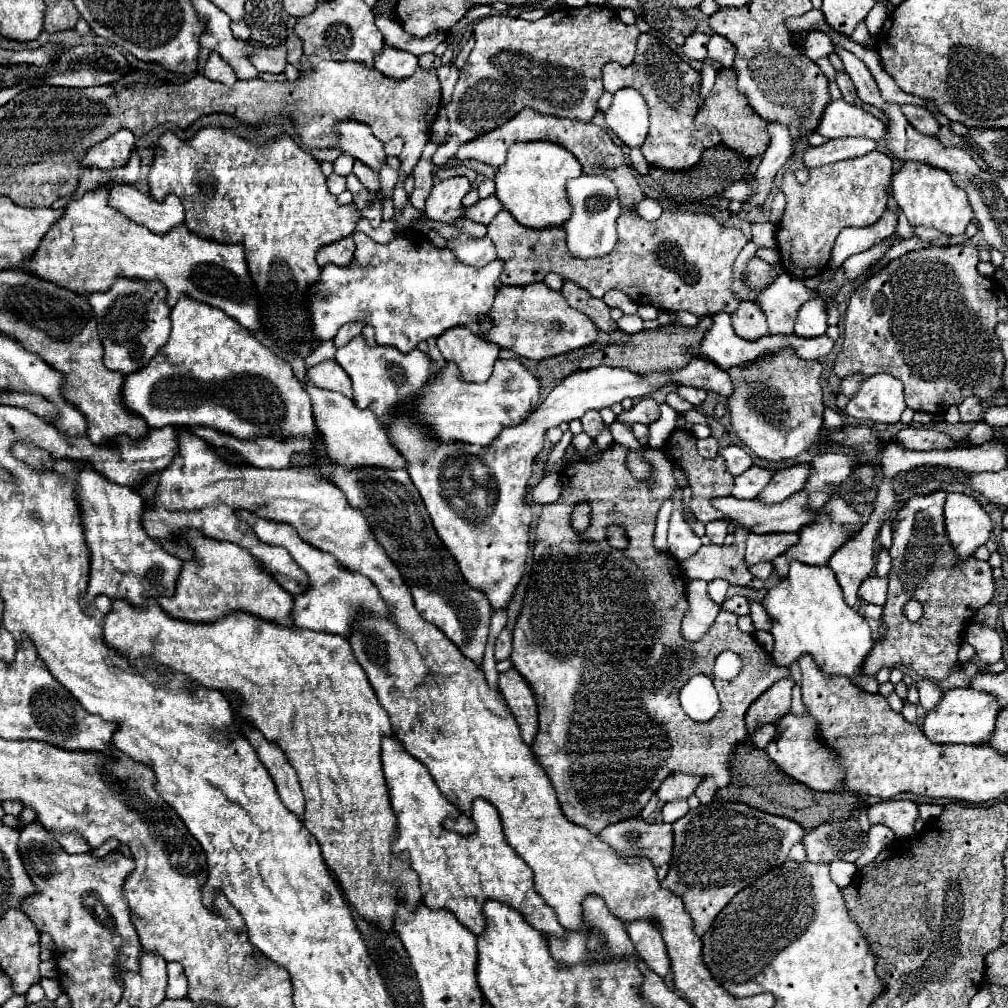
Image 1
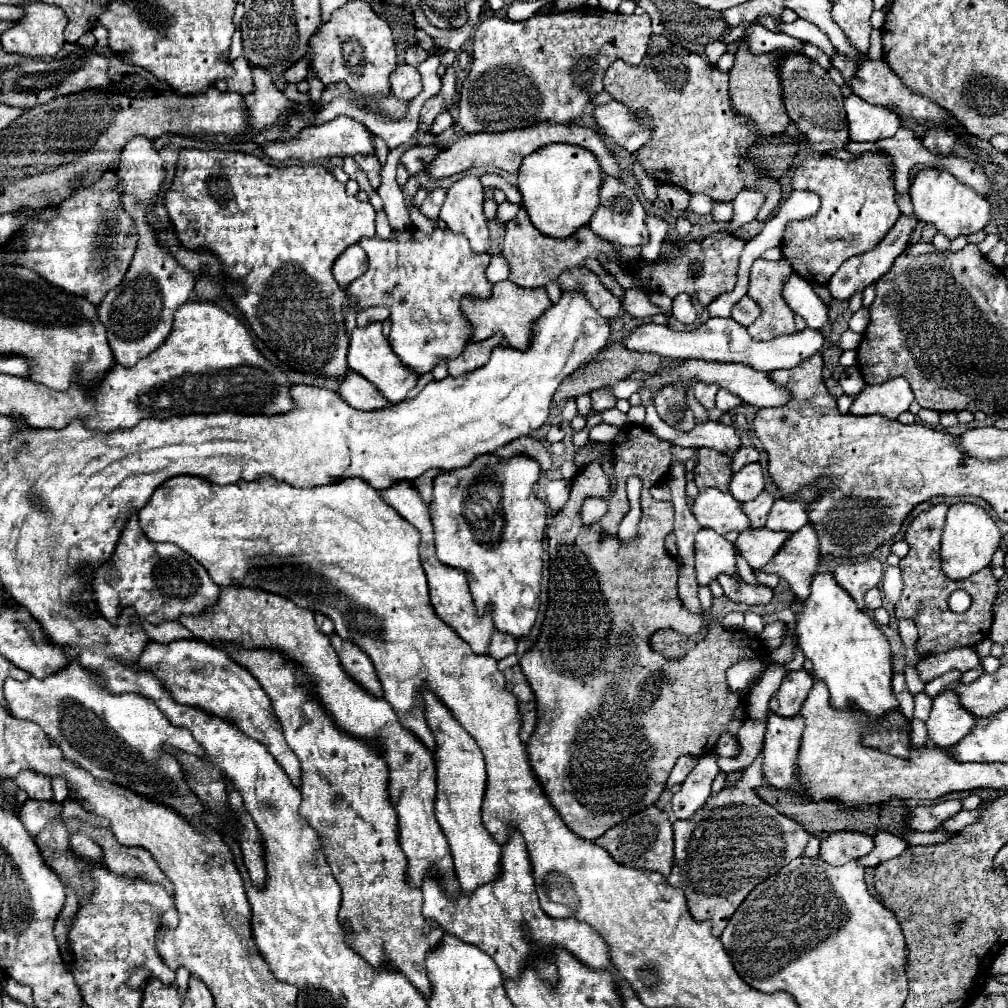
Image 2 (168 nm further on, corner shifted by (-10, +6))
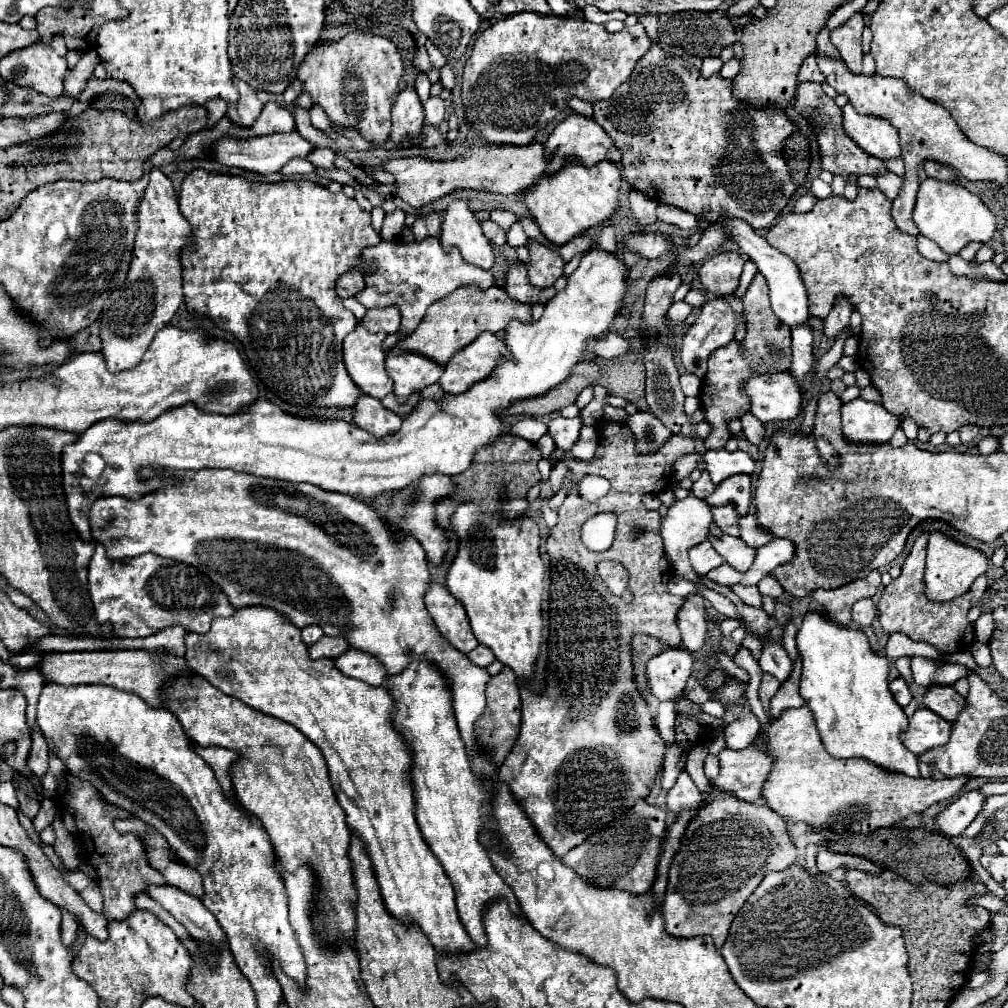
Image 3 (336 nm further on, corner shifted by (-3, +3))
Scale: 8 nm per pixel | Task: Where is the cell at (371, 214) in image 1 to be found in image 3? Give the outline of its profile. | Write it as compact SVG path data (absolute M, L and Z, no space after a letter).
M313 149L307 157L307 161L311 161L315 167L323 167L323 169L335 169L333 159L335 153L331 149Z

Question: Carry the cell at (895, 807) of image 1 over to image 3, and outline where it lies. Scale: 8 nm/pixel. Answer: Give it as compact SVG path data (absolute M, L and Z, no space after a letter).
M979 789L963 793L937 817L941 831L945 835L961 835L969 827L969 823L977 817L977 813L983 809L985 799L987 797Z

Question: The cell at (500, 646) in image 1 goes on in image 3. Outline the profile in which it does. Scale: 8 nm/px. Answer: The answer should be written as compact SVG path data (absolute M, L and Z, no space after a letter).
M477 645L469 655L467 655L475 665L479 665L479 667L487 667L487 665L491 665L493 661L495 661L495 655L489 651L489 647L485 647L485 645Z

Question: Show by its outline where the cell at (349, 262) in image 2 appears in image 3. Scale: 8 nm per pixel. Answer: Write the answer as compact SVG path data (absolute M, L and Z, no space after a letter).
M349 271L345 273L339 281L337 281L337 295L341 299L347 299L347 297L355 297L359 291L365 289L365 281L363 277L357 273L357 271Z

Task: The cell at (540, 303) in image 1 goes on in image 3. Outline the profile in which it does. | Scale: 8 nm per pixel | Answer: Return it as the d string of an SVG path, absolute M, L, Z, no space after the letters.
M467 285L461 289L455 289L447 297L439 299L427 309L427 315L417 325L417 329L405 337L401 343L397 343L395 353L417 353L433 359L435 363L443 365L463 347L473 343L483 331L489 333L501 333L509 325L511 319L517 319L521 323L529 323L531 319L531 305L513 301L507 291L499 287L489 287L481 291L477 285Z

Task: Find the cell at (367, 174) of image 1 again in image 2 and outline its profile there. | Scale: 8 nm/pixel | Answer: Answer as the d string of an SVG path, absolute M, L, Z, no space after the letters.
M356 156L354 158L356 160L356 164L368 174L368 180L370 180L370 184L374 186L374 188L378 188L380 186L380 170L382 170L382 164L378 162L378 158L376 156Z

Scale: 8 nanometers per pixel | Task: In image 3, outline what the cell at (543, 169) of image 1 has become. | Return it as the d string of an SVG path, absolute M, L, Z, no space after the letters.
M601 161L591 169L575 167L573 163L563 167L553 177L541 177L525 193L525 205L529 209L529 215L543 231L543 235L555 245L565 245L579 231L607 223L619 207L619 191L621 191L621 171L615 163Z

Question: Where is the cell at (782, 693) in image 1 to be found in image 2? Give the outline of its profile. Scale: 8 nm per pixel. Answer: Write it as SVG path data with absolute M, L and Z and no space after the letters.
M804 668L788 672L784 676L784 688L770 698L770 710L778 716L796 716L812 688L812 682L812 676L808 676Z

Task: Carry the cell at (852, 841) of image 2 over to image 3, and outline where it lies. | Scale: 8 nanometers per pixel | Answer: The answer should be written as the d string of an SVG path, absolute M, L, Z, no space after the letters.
M821 849L819 855L817 855L817 867L819 871L827 873L827 871L833 871L837 867L845 867L845 869L861 869L869 875L879 875L879 867L869 861L869 859L863 859L863 857L853 857L853 855L841 855L841 853L833 853L829 849Z

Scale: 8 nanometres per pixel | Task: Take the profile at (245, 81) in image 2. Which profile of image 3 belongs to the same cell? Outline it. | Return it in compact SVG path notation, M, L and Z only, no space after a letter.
M233 79L233 83L239 91L239 101L235 107L227 109L227 117L237 127L251 127L255 123L257 115L261 115L263 103L257 99L257 93L245 81Z

